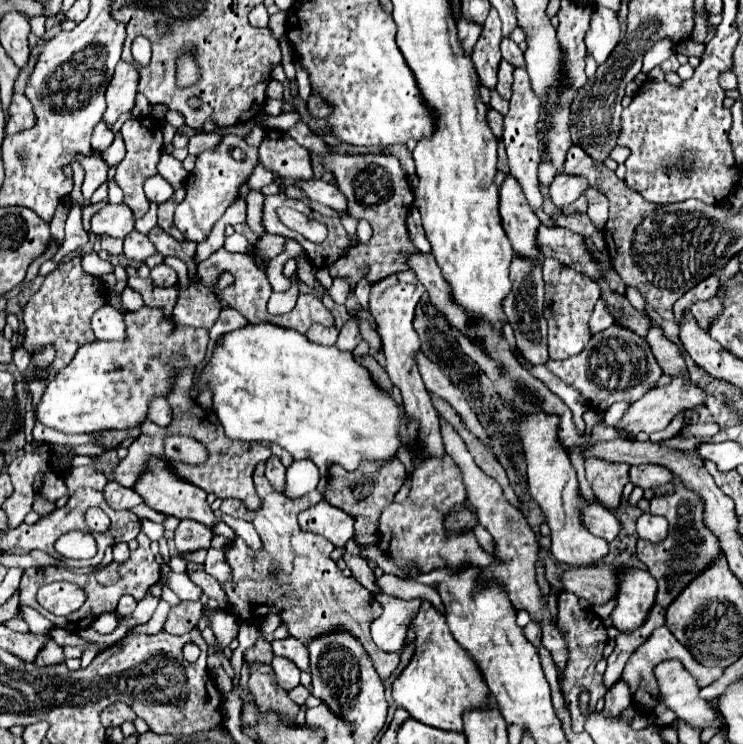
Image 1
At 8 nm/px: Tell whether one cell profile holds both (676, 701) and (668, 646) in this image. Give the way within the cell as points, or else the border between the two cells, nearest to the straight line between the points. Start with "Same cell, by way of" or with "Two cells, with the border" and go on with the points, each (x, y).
Two cells, with the border (660, 702), (656, 677), (653, 675), (653, 669), (660, 662), (667, 659), (678, 659), (693, 676)

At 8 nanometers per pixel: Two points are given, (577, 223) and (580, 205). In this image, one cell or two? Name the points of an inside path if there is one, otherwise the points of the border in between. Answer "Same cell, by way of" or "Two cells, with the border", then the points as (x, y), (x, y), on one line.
Two cells, with the border (562, 212), (562, 214), (565, 214), (566, 216), (574, 214), (587, 214)

